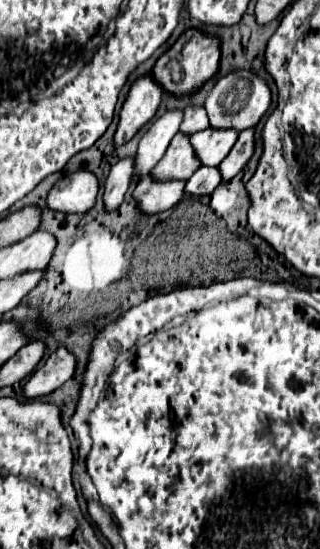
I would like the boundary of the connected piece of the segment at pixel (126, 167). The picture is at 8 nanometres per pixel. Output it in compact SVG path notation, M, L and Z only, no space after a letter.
M131 157L121 159L119 163L115 163L111 167L111 173L105 181L105 191L103 191L105 211L115 211L123 203L131 177L133 177L133 159Z

